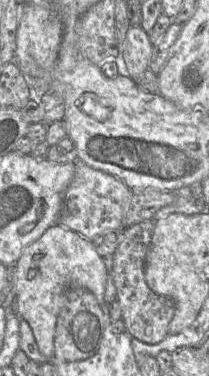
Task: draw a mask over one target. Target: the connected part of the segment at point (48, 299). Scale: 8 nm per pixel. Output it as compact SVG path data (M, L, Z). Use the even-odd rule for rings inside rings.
M59 224L48 228L35 242L25 248L16 262L17 313L30 325L41 354L54 357L54 337L58 315L64 305L65 294L70 288L85 288L104 305L107 270L103 258L96 252L92 241Z

